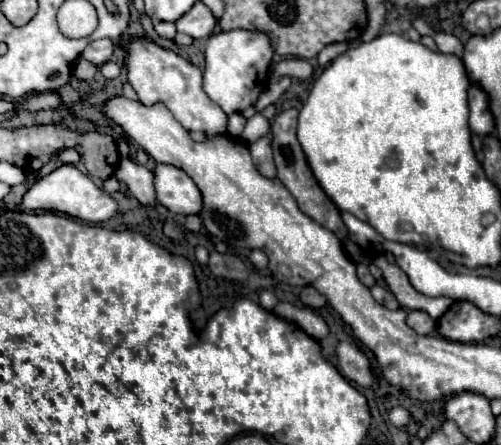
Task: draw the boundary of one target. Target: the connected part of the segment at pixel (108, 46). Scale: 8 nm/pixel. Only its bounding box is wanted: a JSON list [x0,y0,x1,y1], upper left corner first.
[82,39,116,67]

